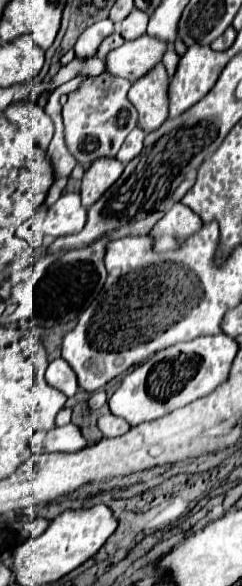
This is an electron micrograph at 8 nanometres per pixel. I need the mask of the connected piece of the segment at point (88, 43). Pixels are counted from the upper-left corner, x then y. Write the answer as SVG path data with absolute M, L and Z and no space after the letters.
M102 19L102 21L90 25L90 27L80 35L80 39L78 39L76 45L74 45L74 55L76 55L76 59L94 57L96 51L98 51L98 47L100 47L100 43L102 43L102 39L108 37L110 33L114 33L114 29L116 29L116 27L114 27L114 23L112 23L110 19Z

